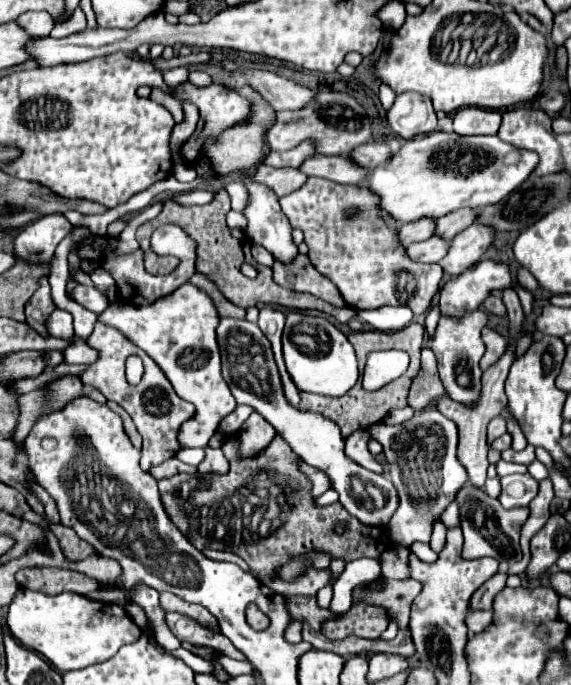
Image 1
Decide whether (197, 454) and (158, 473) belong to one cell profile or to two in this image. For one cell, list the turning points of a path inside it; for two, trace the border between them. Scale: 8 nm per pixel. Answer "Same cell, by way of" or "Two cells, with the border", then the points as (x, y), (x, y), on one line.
Two cells, with the border (175, 456), (179, 461), (182, 461), (187, 465), (195, 466), (196, 468)

